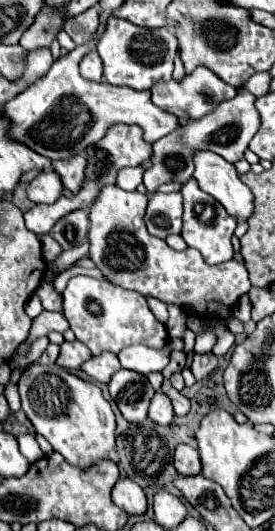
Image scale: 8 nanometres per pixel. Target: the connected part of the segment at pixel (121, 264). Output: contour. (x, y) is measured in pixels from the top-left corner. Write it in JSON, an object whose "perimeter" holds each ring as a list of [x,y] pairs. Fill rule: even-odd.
{"perimeter":[[[106,186],[96,204],[90,210],[90,234],[88,234],[88,242],[90,242],[90,252],[88,258],[96,264],[96,268],[100,268],[102,276],[120,288],[126,290],[136,290],[142,296],[152,296],[158,298],[164,304],[176,304],[180,308],[190,308],[194,314],[198,316],[206,316],[206,318],[214,318],[212,312],[216,306],[202,306],[206,302],[216,302],[226,308],[232,308],[238,304],[238,300],[248,294],[250,290],[250,280],[248,280],[248,272],[246,266],[238,260],[228,260],[216,266],[208,266],[200,252],[194,248],[186,248],[184,252],[176,252],[172,250],[164,240],[154,238],[148,234],[146,224],[144,222],[144,212],[146,212],[146,204],[148,204],[148,196],[140,194],[140,192],[126,192],[118,186]]]}

